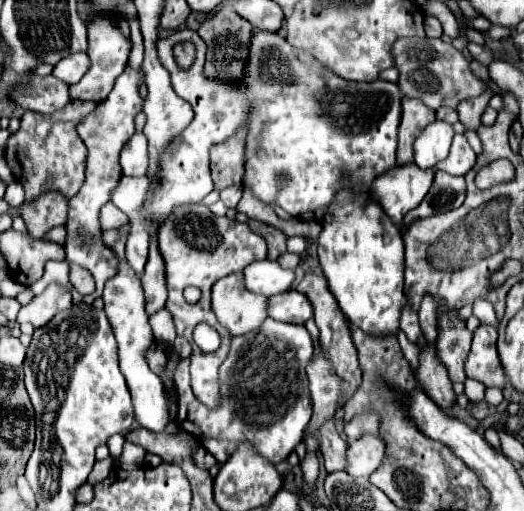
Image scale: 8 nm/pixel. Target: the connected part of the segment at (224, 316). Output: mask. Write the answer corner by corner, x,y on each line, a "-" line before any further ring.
232,273
228,277
222,277
212,287
212,311
216,313
220,325
224,325
230,335
244,335
248,331
260,329
260,323
266,319
266,297
250,293
244,285
242,273

